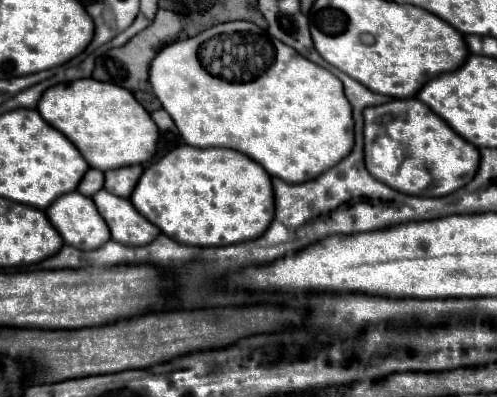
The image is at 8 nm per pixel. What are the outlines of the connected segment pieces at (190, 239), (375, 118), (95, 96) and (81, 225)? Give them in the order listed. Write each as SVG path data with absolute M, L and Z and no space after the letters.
M183 145L173 149L143 171L131 201L161 233L179 243L199 247L255 239L265 233L275 213L269 173L247 155L219 147L197 149Z
M391 99L383 105L367 107L363 117L367 171L385 185L391 185L391 189L407 195L443 197L461 189L475 177L479 149L463 141L463 137L431 113L419 99Z
M91 77L59 83L41 95L37 111L51 127L59 129L81 151L91 167L99 171L147 163L155 155L159 137L157 125L133 93L115 83L103 83Z
M79 191L59 197L45 209L49 221L61 233L67 245L73 245L81 251L99 249L111 239L107 223L99 217L91 197L83 197Z

